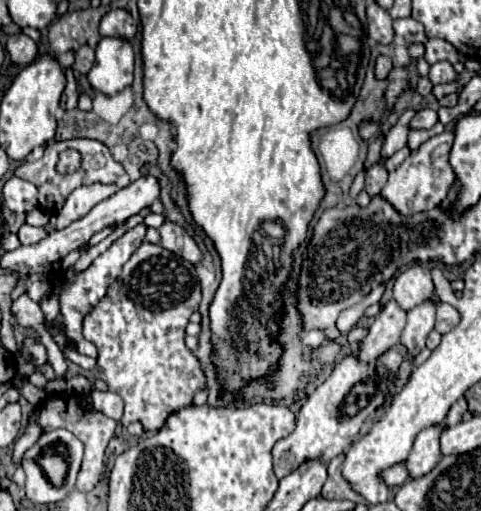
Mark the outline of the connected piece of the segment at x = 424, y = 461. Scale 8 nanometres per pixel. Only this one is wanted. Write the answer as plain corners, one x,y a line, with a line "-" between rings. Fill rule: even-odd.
439,427
423,429
417,435
413,449
405,461
405,467
407,467
411,479
419,479
419,477
427,475
439,463
439,459
441,459
439,435
441,435

